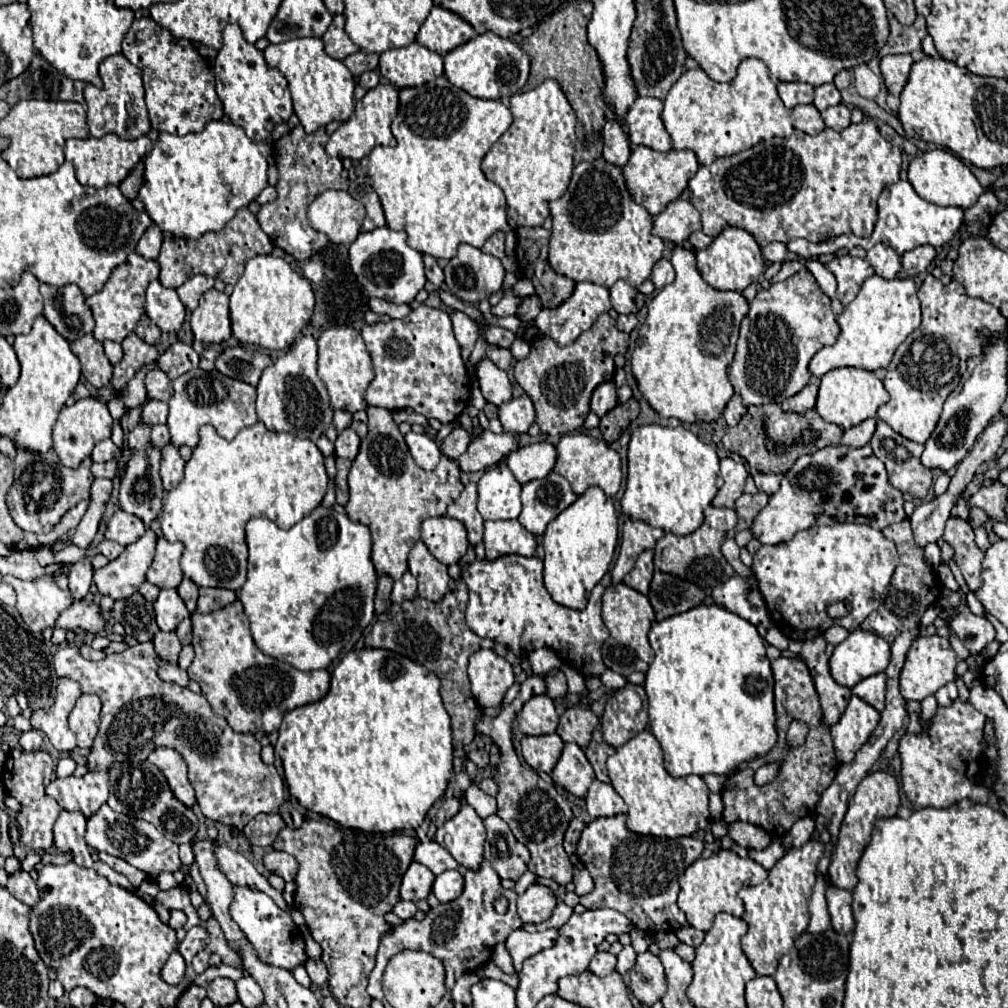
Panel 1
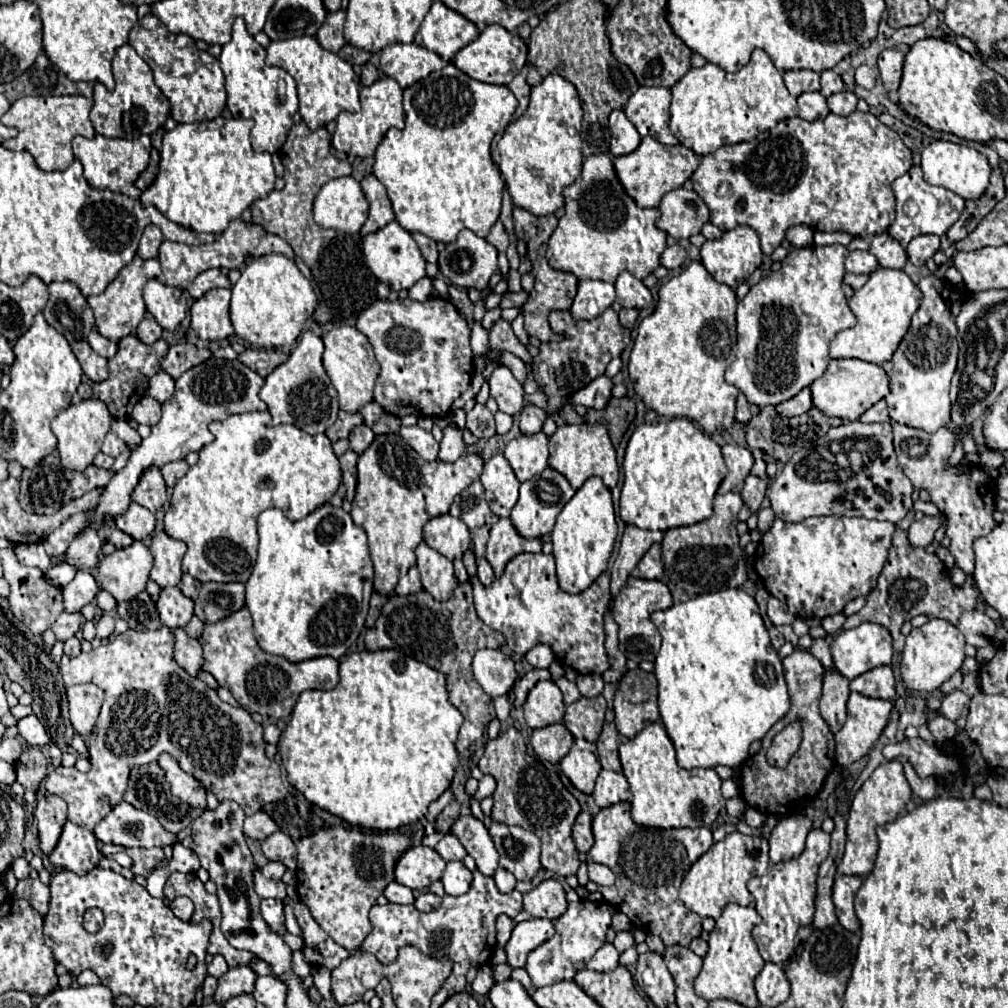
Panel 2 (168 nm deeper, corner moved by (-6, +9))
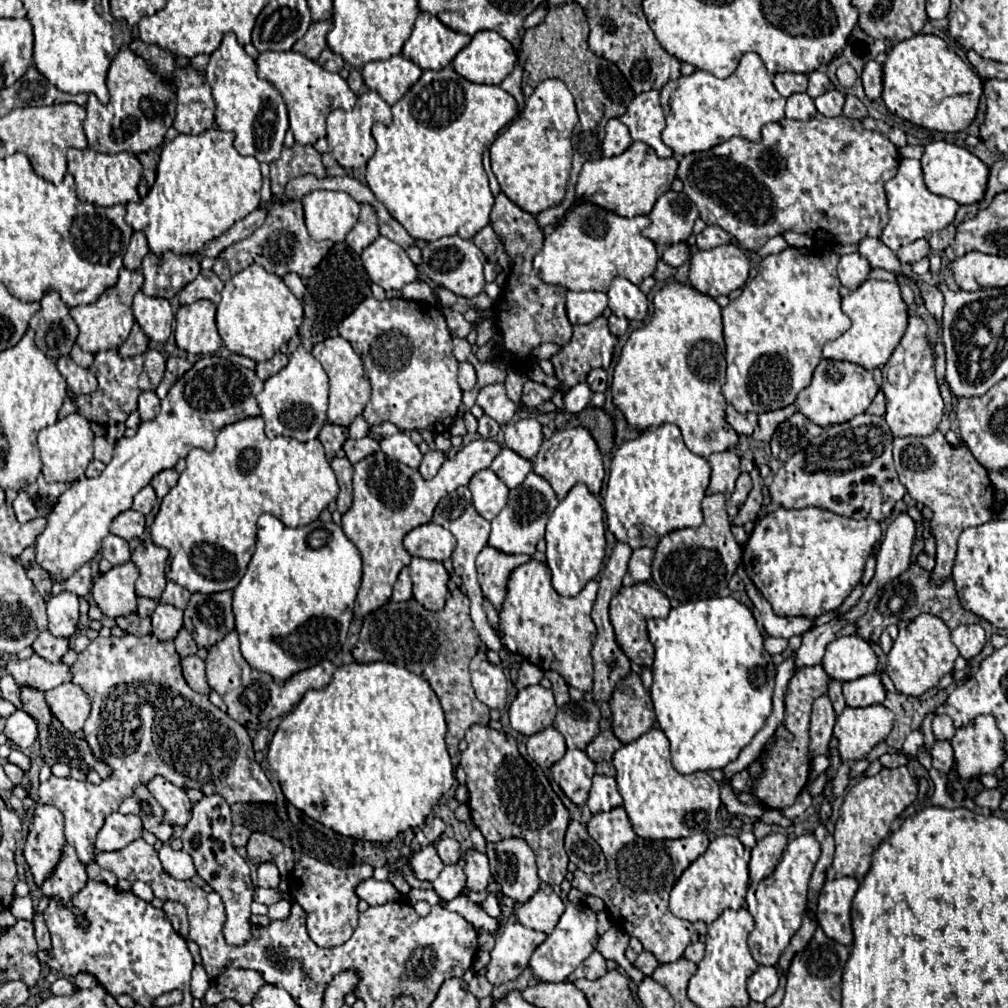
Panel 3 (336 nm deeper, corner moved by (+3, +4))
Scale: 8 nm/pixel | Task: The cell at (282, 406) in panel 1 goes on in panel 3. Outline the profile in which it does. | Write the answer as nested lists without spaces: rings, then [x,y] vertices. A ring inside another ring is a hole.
[[[300,345],[290,355],[288,365],[264,381],[264,389],[256,395],[256,403],[266,423],[266,437],[286,435],[298,441],[316,439],[320,429],[326,425],[328,377],[320,361],[316,361],[316,357]]]

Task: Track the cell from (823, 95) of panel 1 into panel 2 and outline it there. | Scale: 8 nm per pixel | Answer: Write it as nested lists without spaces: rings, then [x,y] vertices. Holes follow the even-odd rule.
[[[833,70],[821,72],[821,94],[823,94],[823,96],[829,98],[831,94],[841,92],[843,88],[845,88],[845,84],[843,84],[843,80],[841,80],[839,74],[835,74]]]

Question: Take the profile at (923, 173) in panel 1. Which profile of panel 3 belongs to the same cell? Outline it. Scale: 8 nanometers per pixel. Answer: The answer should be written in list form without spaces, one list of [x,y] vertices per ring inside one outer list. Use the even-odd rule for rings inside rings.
[[[930,141],[928,145],[924,145],[924,155],[920,163],[924,171],[924,183],[932,193],[954,199],[960,205],[972,205],[984,199],[988,167],[968,149],[946,143],[946,141]]]

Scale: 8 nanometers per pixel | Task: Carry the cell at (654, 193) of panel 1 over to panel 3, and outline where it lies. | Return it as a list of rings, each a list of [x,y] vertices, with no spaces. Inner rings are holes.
[[[634,141],[622,155],[610,159],[598,159],[584,163],[580,171],[580,179],[576,185],[576,197],[592,201],[608,211],[622,217],[648,215],[656,203],[656,199],[670,191],[672,181],[676,179],[678,161],[674,157],[662,159],[656,155],[652,147],[642,141]]]

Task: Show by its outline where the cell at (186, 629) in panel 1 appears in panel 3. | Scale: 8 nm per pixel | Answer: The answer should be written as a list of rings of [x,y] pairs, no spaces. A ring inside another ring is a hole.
[[[180,629],[180,633],[176,635],[176,639],[174,639],[174,645],[176,645],[176,651],[178,651],[178,655],[180,657],[186,657],[186,655],[194,655],[196,653],[196,649],[198,649],[198,645],[196,645],[196,641],[192,639],[192,635],[188,633],[188,629]]]

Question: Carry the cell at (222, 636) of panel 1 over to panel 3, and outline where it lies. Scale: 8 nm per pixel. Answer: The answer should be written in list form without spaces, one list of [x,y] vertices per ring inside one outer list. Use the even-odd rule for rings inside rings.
[[[236,629],[230,631],[222,641],[214,643],[208,649],[208,657],[206,657],[206,679],[208,679],[208,685],[228,705],[228,715],[234,721],[240,721],[242,725],[248,723],[248,721],[258,725],[258,723],[272,721],[272,719],[278,719],[278,717],[286,715],[288,711],[292,711],[292,707],[300,701],[300,697],[306,691],[324,689],[332,681],[335,670],[336,666],[331,661],[320,661],[314,667],[298,671],[284,685],[278,685],[272,675],[268,675],[264,671],[258,671],[258,669],[254,669],[254,667],[250,667],[246,663],[246,659],[240,653],[240,641],[238,641]]]

